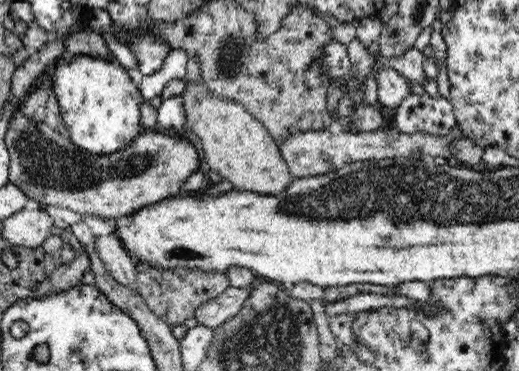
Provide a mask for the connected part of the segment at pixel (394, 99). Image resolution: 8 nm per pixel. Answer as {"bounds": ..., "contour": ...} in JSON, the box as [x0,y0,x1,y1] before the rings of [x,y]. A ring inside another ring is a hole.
{"bounds":[375,67,412,111],"contour":[[[384,67],[384,69],[376,71],[375,80],[379,102],[386,109],[396,111],[406,97],[412,93],[412,88],[408,84],[409,79],[391,67]]]}

